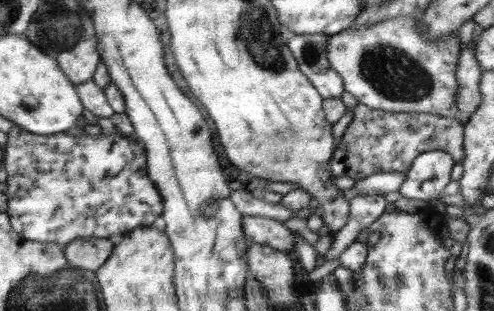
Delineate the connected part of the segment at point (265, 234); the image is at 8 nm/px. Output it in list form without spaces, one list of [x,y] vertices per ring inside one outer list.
[[[245,215],[242,222],[245,237],[251,243],[268,245],[285,254],[295,248],[294,234],[281,221]]]

